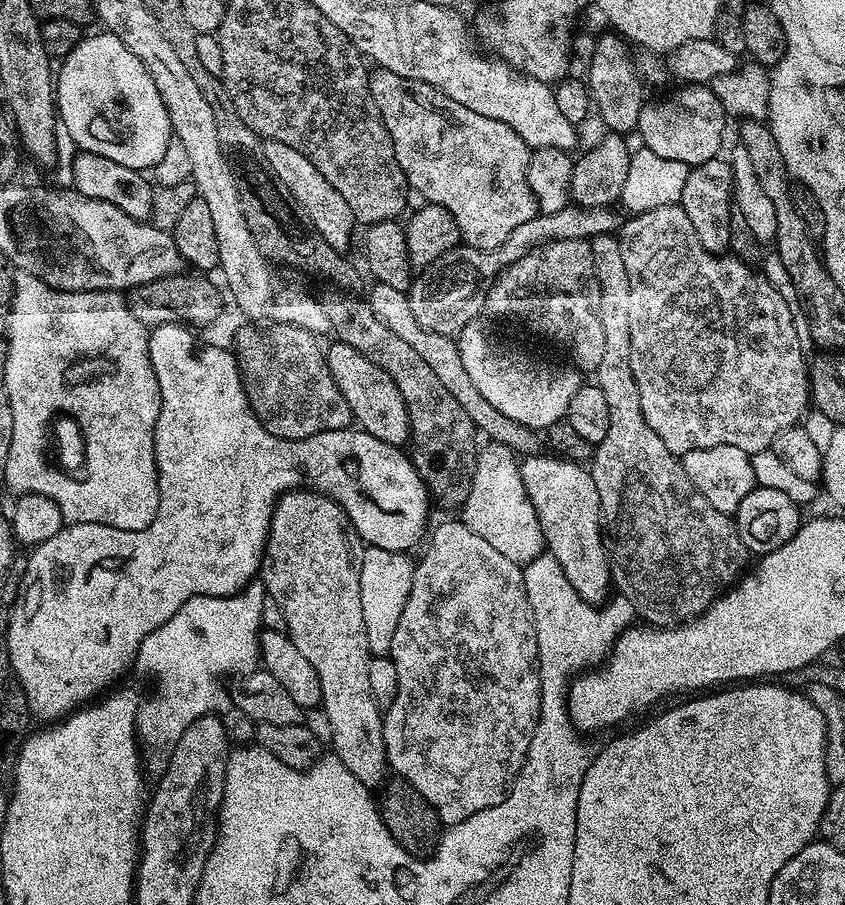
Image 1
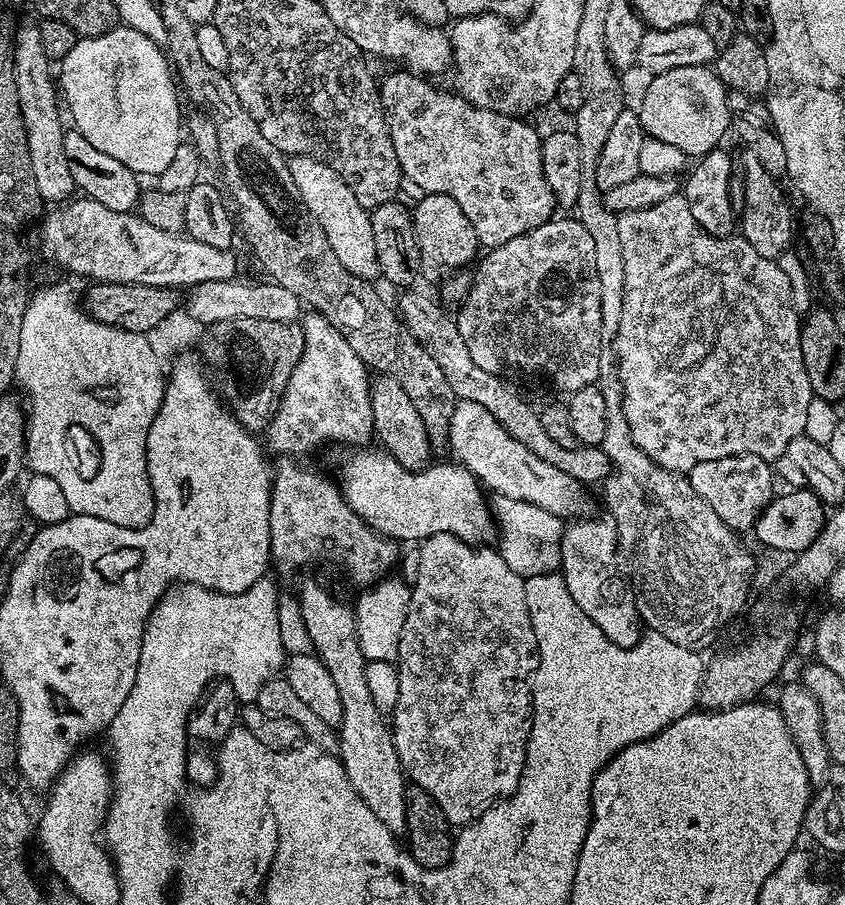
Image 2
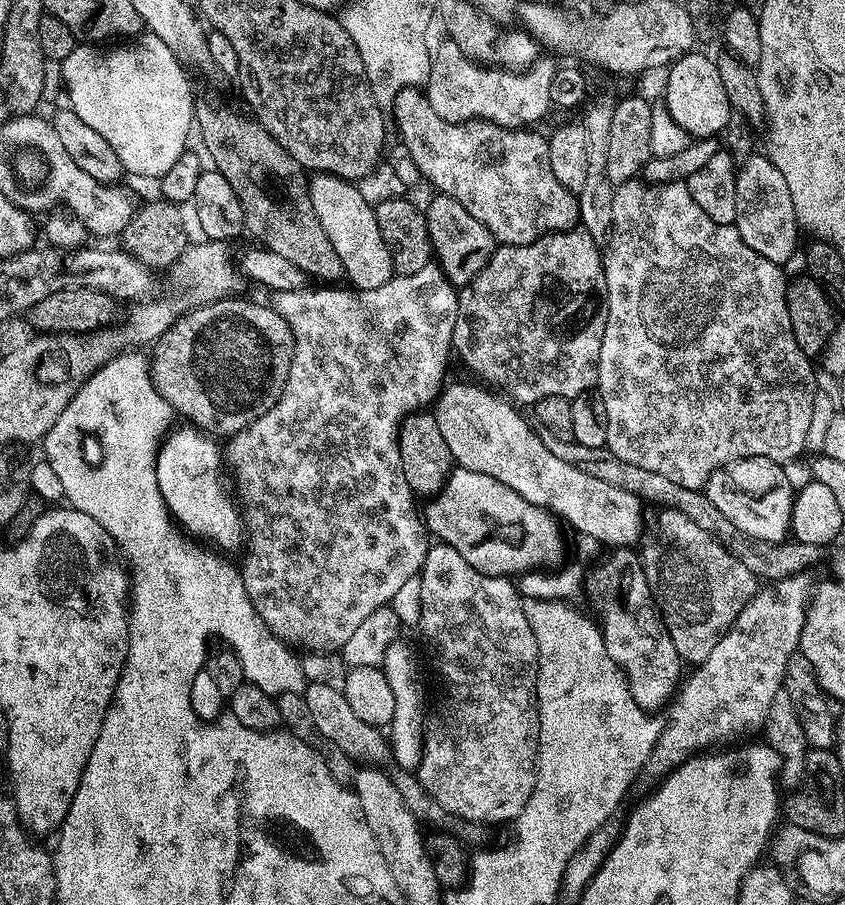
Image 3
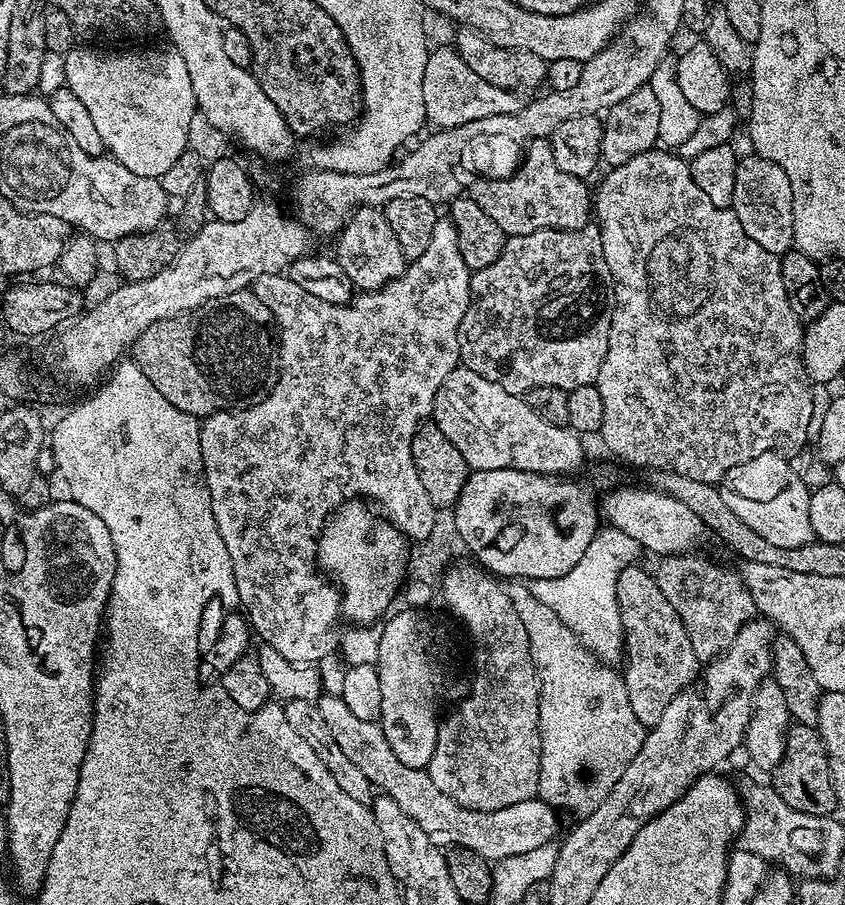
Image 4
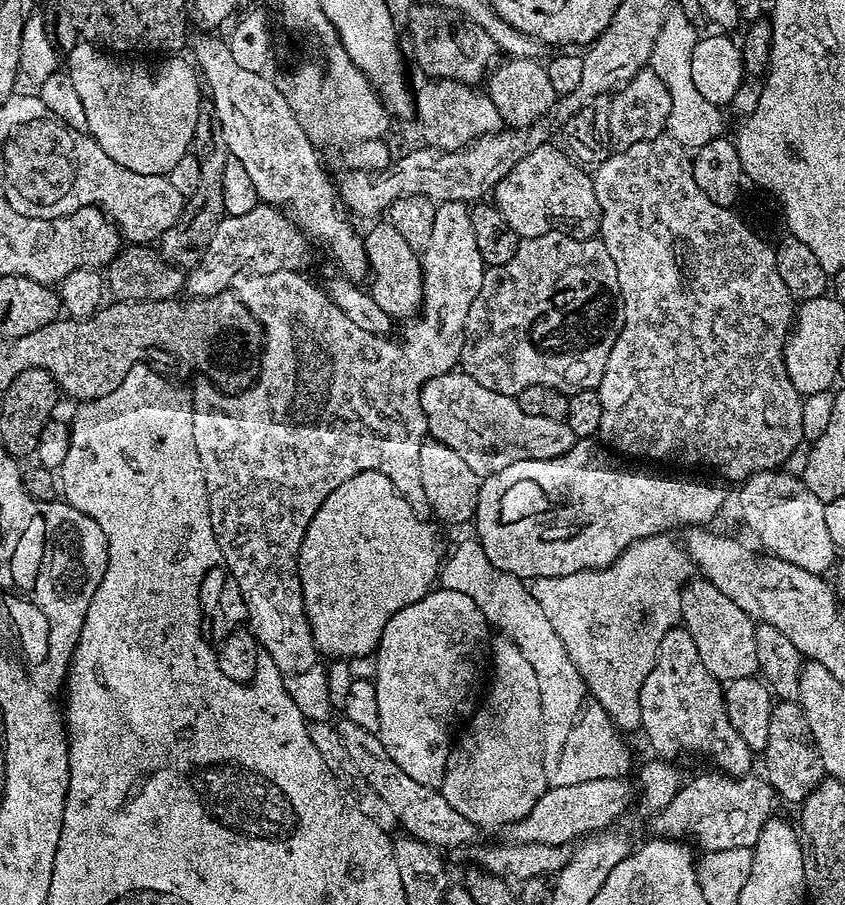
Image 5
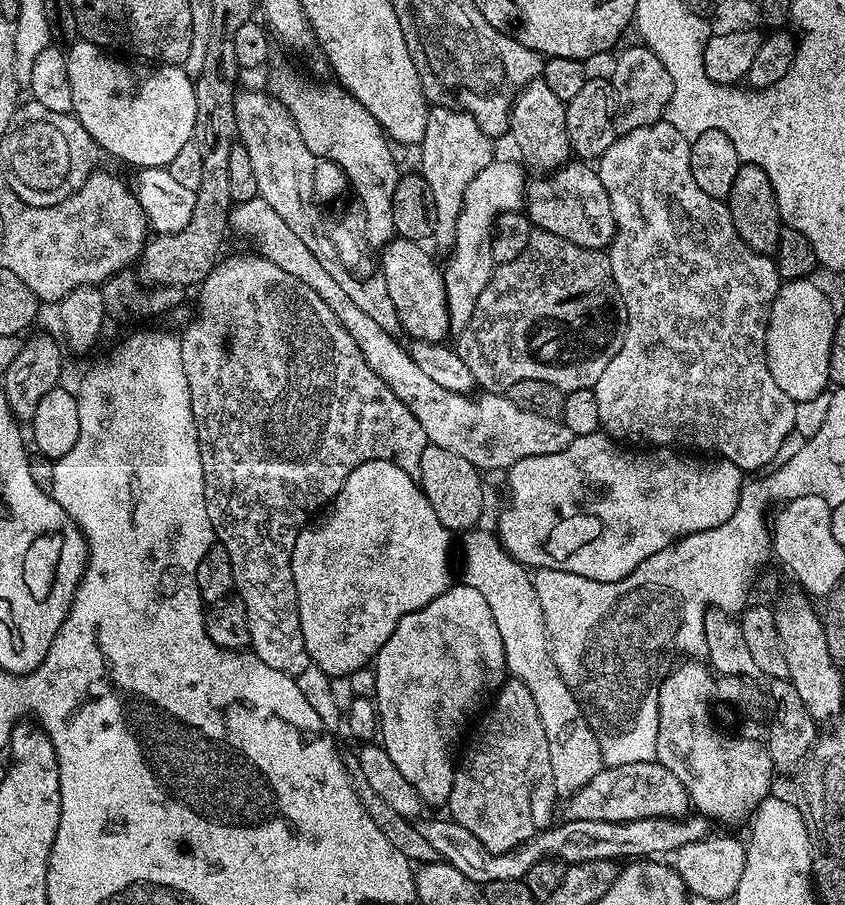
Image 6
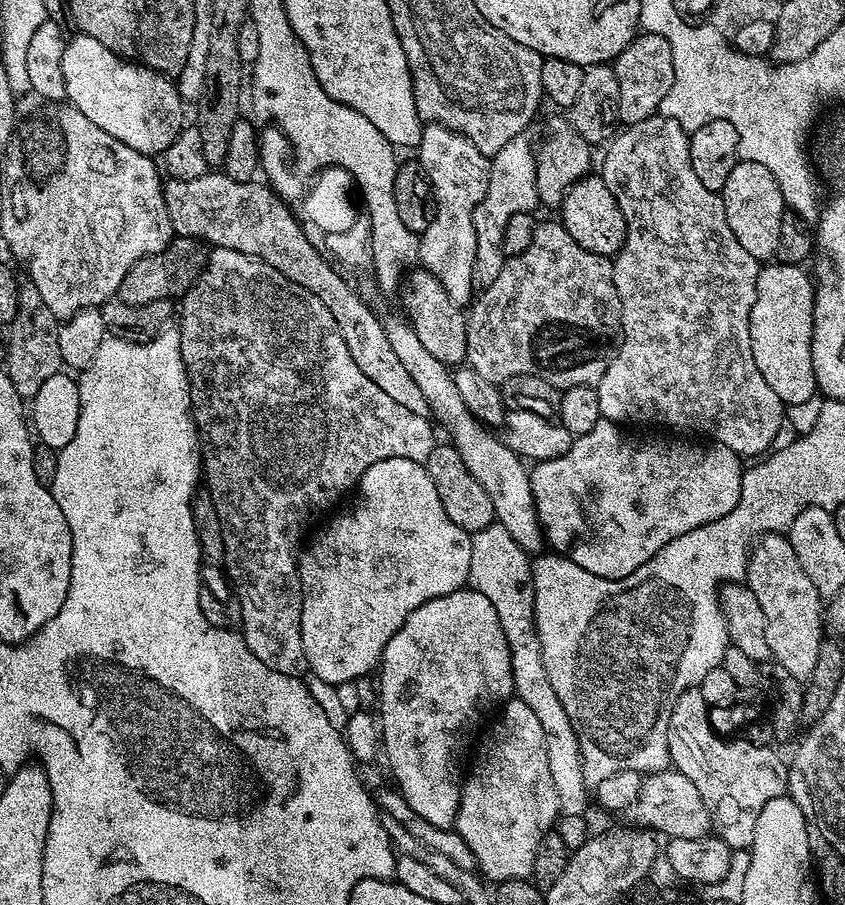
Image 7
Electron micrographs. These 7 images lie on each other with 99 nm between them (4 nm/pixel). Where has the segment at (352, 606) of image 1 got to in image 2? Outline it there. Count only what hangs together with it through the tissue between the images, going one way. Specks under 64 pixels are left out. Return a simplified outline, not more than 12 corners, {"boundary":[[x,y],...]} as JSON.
{"boundary":[[316,580],[298,599],[341,698],[338,759],[403,833],[406,777],[372,700],[356,613]]}

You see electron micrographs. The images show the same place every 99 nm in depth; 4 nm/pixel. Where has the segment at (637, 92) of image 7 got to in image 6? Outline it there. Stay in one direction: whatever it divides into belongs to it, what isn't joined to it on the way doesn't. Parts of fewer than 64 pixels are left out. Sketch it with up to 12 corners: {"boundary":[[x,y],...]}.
{"boundary":[[646,46],[610,73],[620,134],[665,119],[674,82]]}

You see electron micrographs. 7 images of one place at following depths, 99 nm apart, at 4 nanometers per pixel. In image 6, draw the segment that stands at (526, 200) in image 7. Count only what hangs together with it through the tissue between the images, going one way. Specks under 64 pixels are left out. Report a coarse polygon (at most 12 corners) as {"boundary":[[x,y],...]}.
{"boundary":[[494,158],[466,186],[443,265],[448,323],[470,322],[494,271],[492,223],[526,204],[525,169]]}

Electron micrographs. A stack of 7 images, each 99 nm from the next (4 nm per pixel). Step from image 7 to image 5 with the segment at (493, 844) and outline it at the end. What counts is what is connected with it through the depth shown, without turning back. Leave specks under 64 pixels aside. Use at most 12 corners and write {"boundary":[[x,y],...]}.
{"boundary":[[507,638],[438,789],[477,829],[549,789],[542,694]]}

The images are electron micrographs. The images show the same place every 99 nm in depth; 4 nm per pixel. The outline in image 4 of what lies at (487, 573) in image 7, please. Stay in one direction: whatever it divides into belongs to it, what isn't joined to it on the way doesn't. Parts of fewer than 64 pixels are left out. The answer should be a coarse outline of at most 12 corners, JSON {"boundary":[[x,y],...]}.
{"boundary":[[524,582],[539,799],[592,813],[642,750],[624,677]]}

